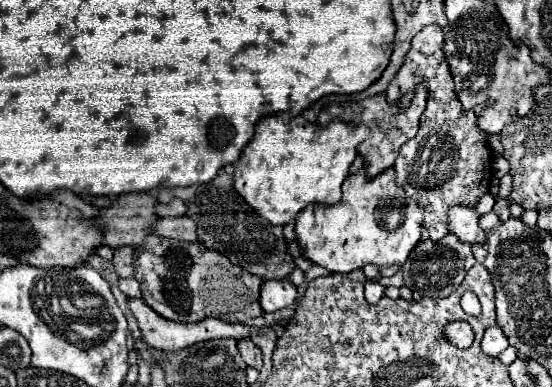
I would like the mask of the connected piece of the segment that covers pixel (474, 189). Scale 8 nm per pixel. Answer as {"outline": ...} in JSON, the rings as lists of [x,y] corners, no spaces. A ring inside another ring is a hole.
{"outline":[[[436,25],[424,27],[412,39],[404,65],[386,91],[388,103],[394,103],[396,99],[406,103],[418,83],[428,89],[426,111],[422,113],[418,135],[402,145],[394,169],[396,181],[406,187],[408,197],[424,207],[424,227],[434,241],[440,241],[448,233],[448,209],[454,205],[476,205],[478,199],[488,193],[492,179],[492,151],[488,147],[488,135],[478,127],[478,115],[484,105],[470,111],[462,109],[462,103],[456,99],[454,81],[442,45],[444,29]]]}

